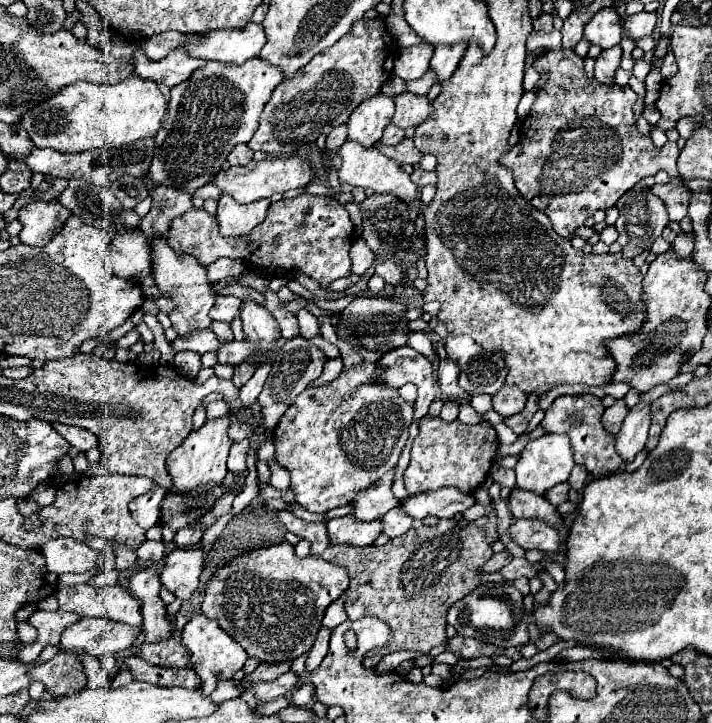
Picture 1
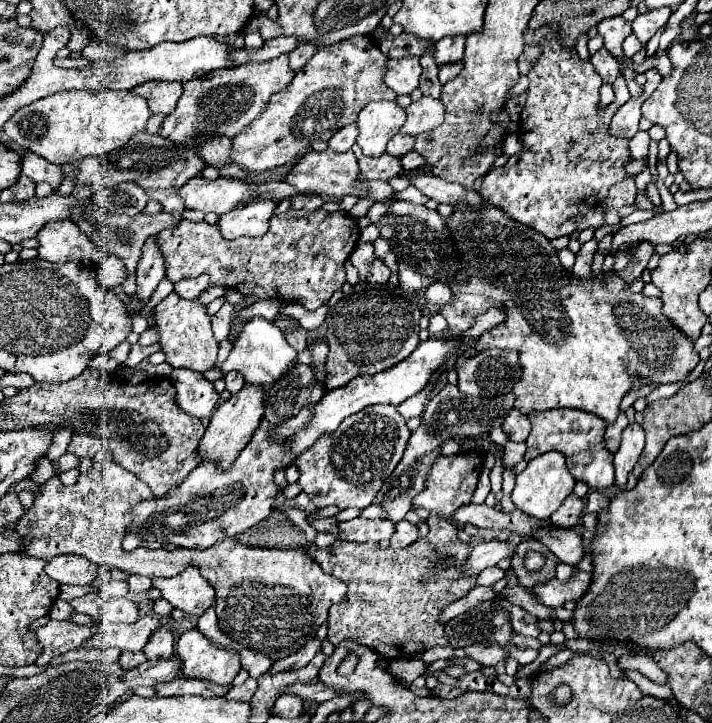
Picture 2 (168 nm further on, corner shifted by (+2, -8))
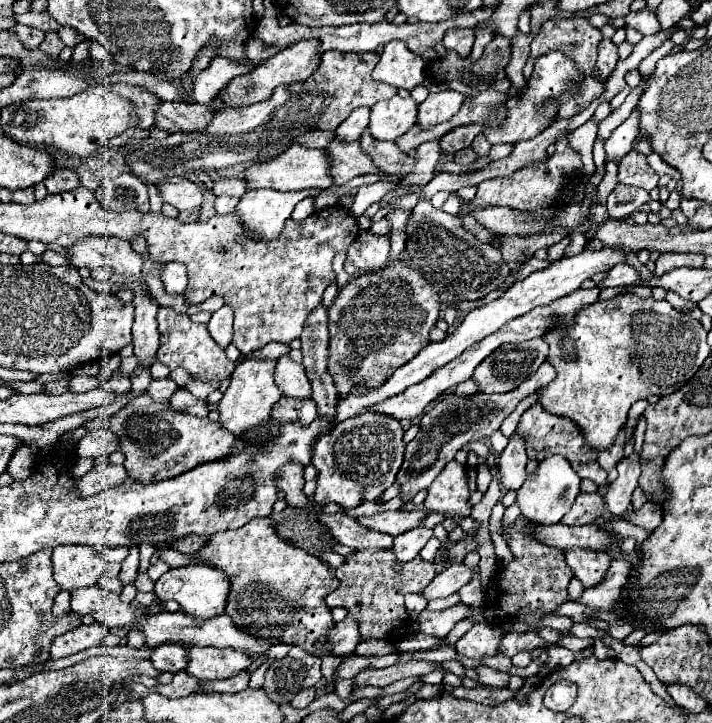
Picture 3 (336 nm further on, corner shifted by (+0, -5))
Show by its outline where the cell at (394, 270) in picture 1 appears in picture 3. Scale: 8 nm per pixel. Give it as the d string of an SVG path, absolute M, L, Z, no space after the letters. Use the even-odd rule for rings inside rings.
M363 231L347 251L347 259L359 273L371 273L389 265L389 237L377 237L371 231Z

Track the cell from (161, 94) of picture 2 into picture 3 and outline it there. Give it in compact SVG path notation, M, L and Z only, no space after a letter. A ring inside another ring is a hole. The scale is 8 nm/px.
M111 85L109 89L113 91L119 91L119 95L131 99L137 107L137 113L139 113L139 129L149 129L153 123L155 123L155 111L161 107L161 99L157 95L151 95L147 89L143 87L133 87L133 85Z

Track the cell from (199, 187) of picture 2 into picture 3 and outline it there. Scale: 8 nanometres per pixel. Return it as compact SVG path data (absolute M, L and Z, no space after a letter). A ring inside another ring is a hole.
M171 177L171 179L163 179L163 183L159 183L159 193L165 203L173 205L179 211L201 213L207 189L185 177Z

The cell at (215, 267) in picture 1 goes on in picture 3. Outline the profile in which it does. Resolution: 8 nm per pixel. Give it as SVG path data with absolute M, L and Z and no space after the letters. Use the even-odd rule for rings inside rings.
M167 263L163 271L165 291L171 295L183 295L187 287L187 269L183 263Z

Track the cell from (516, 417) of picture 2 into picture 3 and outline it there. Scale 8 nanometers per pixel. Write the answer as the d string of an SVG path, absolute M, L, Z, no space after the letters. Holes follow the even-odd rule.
M515 433L509 437L509 443L507 443L505 451L501 453L499 465L497 465L499 481L501 481L505 491L509 491L509 489L517 491L523 485L523 481L527 477L525 463L527 463L525 439L523 439L523 435Z

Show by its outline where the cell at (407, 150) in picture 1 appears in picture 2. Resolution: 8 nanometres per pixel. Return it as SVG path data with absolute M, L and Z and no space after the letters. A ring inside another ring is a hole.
M353 146L353 150L355 150L355 156L357 156L359 170L361 170L361 180L383 180L383 182L387 182L403 170L401 160L391 156L391 154L381 154L375 160L375 158L361 154L357 150L357 146Z

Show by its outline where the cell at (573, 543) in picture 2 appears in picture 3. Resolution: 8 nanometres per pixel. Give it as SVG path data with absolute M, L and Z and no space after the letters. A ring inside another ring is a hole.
M567 549L565 561L573 569L575 577L583 583L583 587L591 587L603 579L611 563L611 555L595 549Z

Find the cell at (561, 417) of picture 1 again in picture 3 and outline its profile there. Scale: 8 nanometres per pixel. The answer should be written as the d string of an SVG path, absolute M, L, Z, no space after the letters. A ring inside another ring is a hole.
M537 403L537 405L529 407L523 413L523 417L519 421L519 427L517 427L517 433L525 435L525 445L527 445L527 457L529 459L543 461L549 455L563 455L581 479L591 479L597 485L607 485L607 471L603 471L601 465L597 463L597 451L591 449L585 435L581 433L579 427L575 427L575 423L571 419L551 415L551 413L543 411L543 407L539 407L539 403Z

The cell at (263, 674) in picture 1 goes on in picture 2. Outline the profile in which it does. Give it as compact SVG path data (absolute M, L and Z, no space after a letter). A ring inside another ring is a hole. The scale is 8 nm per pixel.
M311 638L299 652L277 660L277 662L273 664L271 672L277 674L277 672L283 672L283 670L299 670L299 668L303 668L309 660L313 660L313 656L315 656L317 652L321 652L321 640L319 640L319 638Z

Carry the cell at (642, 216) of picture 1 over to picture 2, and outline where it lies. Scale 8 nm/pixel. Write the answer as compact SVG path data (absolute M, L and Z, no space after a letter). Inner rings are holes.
M641 242L629 250L625 248L625 250L617 252L613 272L631 286L635 280L641 278L651 254L653 254L653 246L649 242Z

